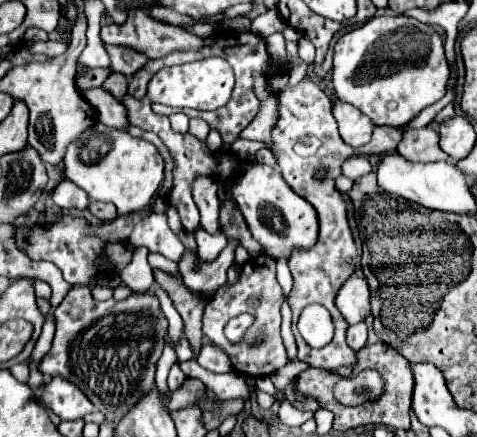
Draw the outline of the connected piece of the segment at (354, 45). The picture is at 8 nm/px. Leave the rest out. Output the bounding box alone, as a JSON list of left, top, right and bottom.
[335,16,447,126]

